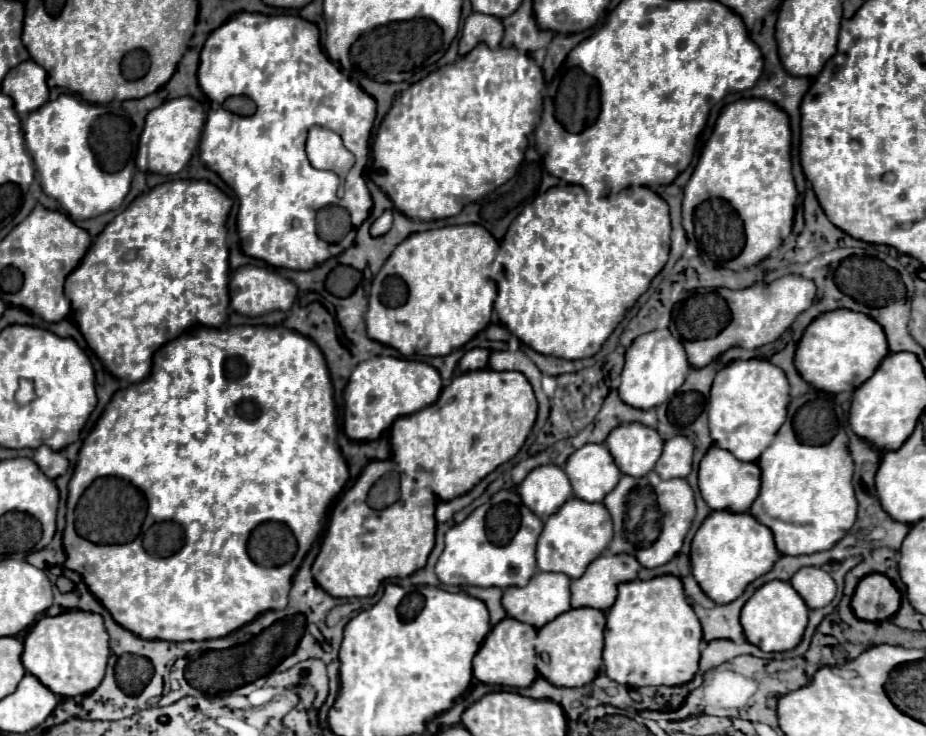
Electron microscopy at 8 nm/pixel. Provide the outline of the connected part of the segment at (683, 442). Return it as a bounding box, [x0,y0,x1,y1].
[655,438,693,478]

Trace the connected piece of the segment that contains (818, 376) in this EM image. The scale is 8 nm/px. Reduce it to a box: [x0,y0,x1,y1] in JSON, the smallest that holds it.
[795,310,887,394]

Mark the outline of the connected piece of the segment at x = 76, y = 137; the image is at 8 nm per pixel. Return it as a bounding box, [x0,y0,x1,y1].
[23,94,139,220]

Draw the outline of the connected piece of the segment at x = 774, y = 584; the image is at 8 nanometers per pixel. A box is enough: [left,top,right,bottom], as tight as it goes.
[741,580,809,652]

